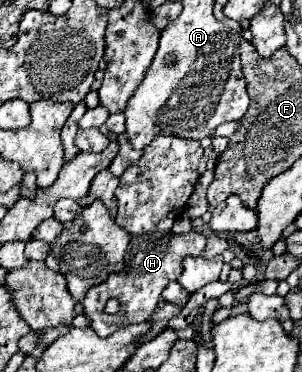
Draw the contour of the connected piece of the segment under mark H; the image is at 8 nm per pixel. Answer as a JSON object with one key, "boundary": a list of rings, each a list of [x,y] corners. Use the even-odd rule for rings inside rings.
{"boundary":[[[194,229],[190,233],[184,233],[184,235],[156,231],[156,233],[150,233],[150,235],[132,237],[132,239],[142,239],[142,241],[132,243],[132,247],[128,249],[128,253],[124,257],[126,271],[122,275],[108,277],[108,281],[102,283],[102,285],[92,287],[86,295],[86,299],[82,301],[82,305],[86,307],[86,317],[92,321],[92,329],[100,337],[108,337],[124,325],[134,325],[134,323],[148,321],[150,315],[154,313],[154,309],[158,305],[158,299],[160,299],[162,291],[166,289],[166,285],[170,281],[176,281],[178,275],[184,271],[182,261],[186,257],[200,257],[202,251],[206,249],[206,241],[208,241],[206,235],[202,235]],[[112,297],[116,297],[120,301],[120,311],[116,315],[106,315],[104,305]]]}

